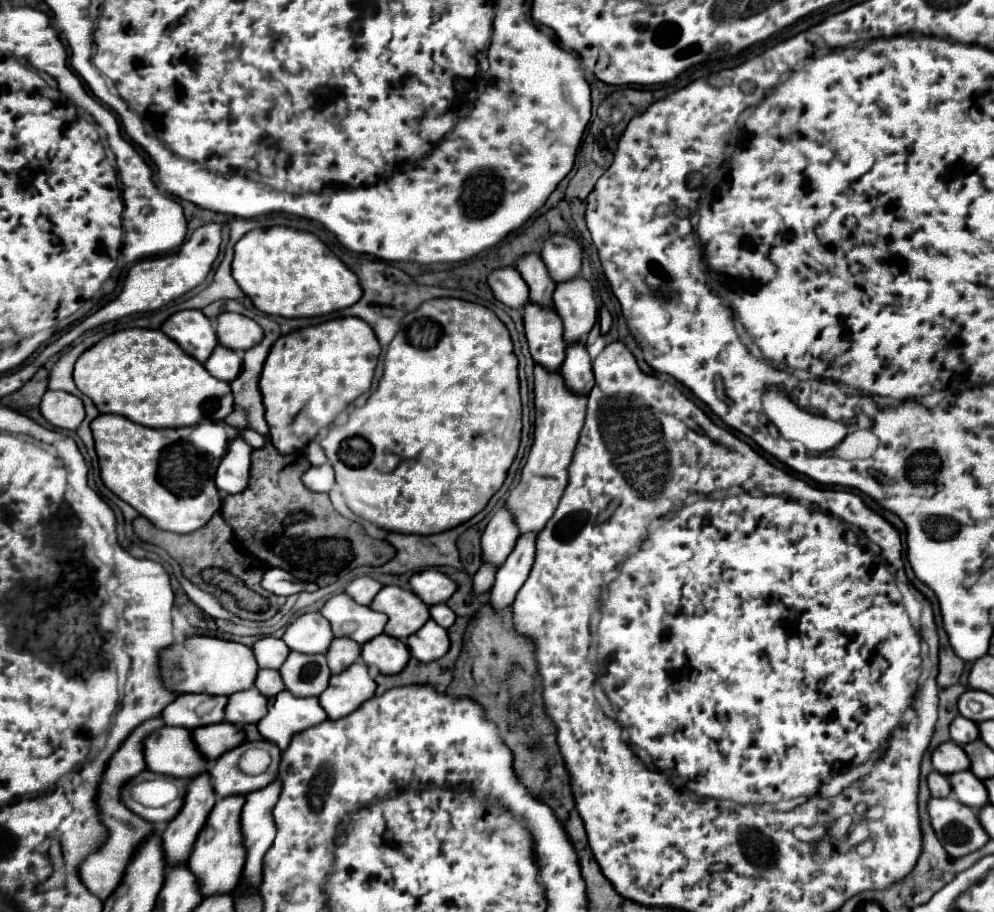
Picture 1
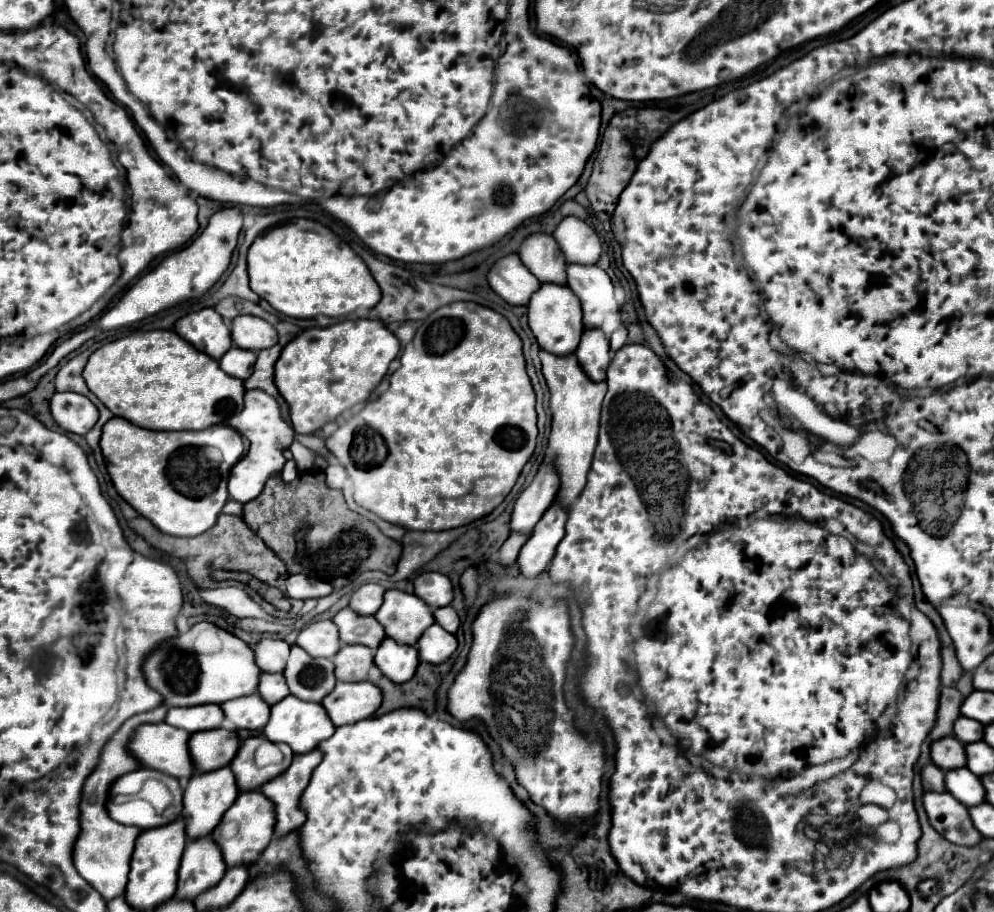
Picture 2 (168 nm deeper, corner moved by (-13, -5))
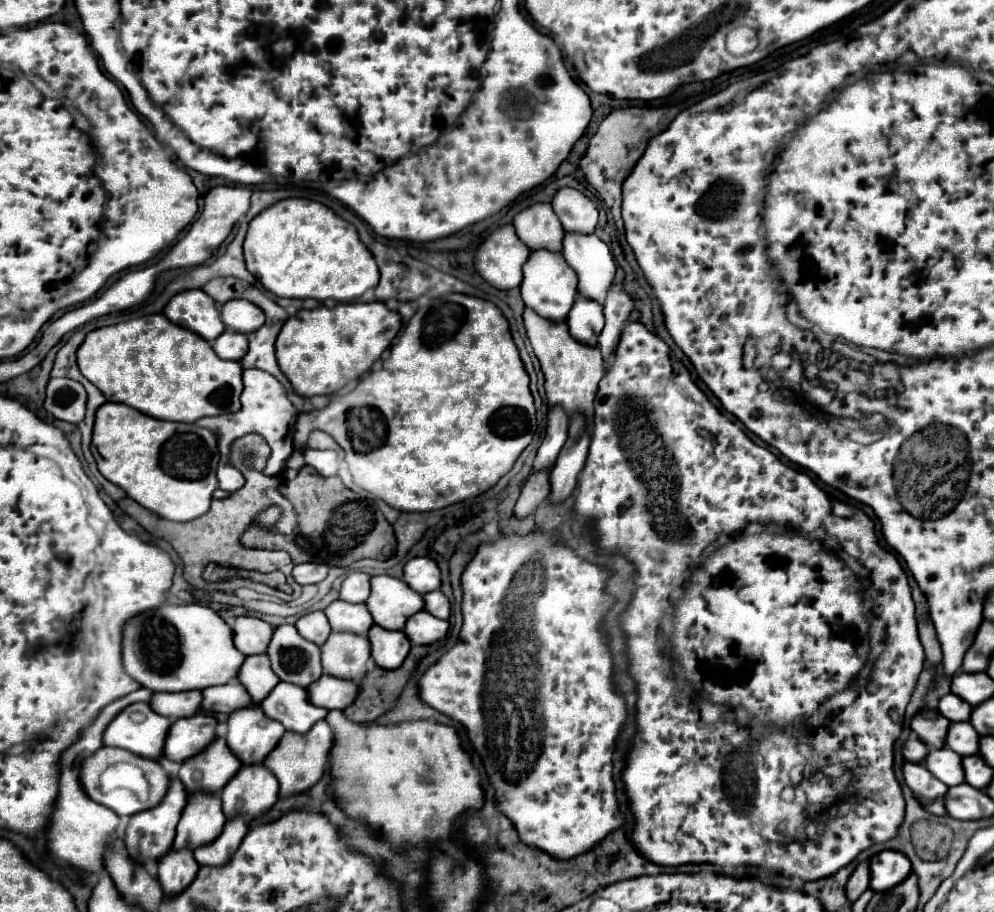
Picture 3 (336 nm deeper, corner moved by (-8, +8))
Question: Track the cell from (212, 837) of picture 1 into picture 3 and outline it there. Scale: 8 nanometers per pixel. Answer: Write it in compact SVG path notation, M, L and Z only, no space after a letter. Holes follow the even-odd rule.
M244 764L222 788L224 814L248 814L250 818L266 812L278 800L278 780L264 764Z

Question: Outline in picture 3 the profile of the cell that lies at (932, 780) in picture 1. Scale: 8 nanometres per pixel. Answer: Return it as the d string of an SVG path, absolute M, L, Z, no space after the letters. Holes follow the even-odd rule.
M910 736L902 748L902 754L910 762L922 762L928 754L928 746L922 740L918 740L916 736Z

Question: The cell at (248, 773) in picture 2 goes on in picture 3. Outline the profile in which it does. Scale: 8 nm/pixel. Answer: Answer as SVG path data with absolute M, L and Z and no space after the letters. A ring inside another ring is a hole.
M246 706L234 710L228 716L228 734L226 734L228 746L230 746L230 728L232 728L232 752L240 758L242 764L262 762L286 732L284 726L278 720L268 718L260 706Z

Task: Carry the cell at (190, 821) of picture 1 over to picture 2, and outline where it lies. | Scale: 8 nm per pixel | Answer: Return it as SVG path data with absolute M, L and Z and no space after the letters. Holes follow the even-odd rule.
M221 767L219 771L209 771L209 773L195 773L189 779L189 785L183 795L183 803L185 803L183 821L185 821L187 839L193 841L193 839L207 837L215 829L223 813L233 805L237 795L239 791L235 791L235 777L231 775L229 767Z

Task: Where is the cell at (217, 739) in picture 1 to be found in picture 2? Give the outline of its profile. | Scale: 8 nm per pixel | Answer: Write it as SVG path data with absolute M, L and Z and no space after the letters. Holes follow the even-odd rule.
M223 727L215 731L197 731L191 735L191 743L189 743L199 773L227 767L231 759L237 755L239 745L241 741L237 733Z

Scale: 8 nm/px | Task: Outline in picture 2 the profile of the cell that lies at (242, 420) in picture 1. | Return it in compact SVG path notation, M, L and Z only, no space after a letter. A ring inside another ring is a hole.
M247 391L243 411L233 415L227 421L227 425L237 429L251 443L249 453L231 469L231 477L229 477L229 497L239 503L247 503L263 491L271 475L283 469L285 465L283 449L287 449L293 443L293 429L281 419L281 411L275 399L271 399L269 395L263 395L263 391Z

